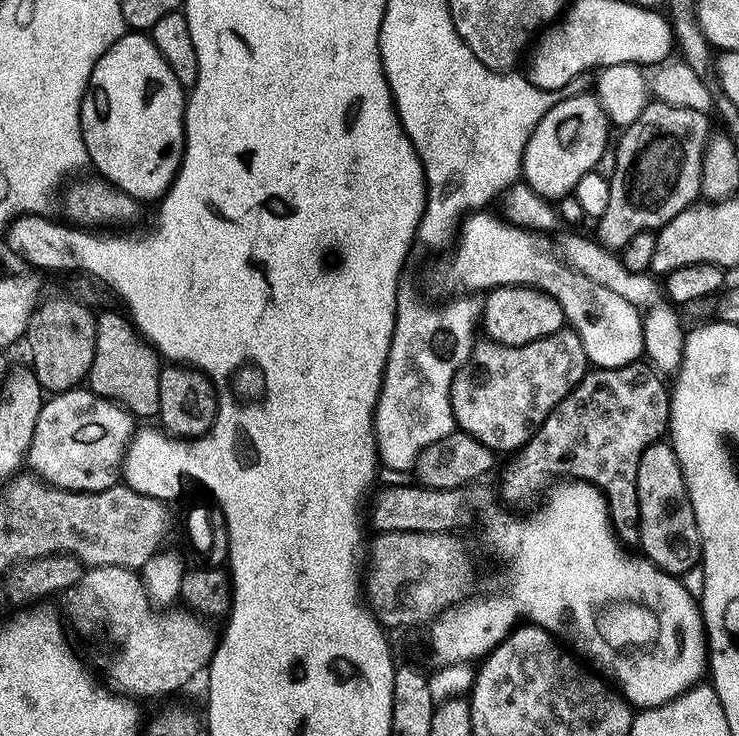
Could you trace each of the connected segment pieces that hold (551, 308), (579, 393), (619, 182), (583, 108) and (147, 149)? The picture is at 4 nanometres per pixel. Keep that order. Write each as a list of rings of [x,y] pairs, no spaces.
[[[512,284],[509,288],[493,288],[483,297],[483,335],[496,344],[517,348],[535,340],[546,338],[565,327],[564,311],[553,296],[538,288],[526,288]]]
[[[644,362],[628,364],[624,368],[593,367],[574,386],[571,392],[560,397],[552,413],[542,422],[542,426],[519,453],[520,461],[516,468],[508,472],[508,488],[504,496],[508,500],[528,500],[535,488],[547,489],[557,478],[584,480],[594,485],[608,499],[608,513],[612,528],[625,546],[640,543],[640,507],[638,506],[638,462],[651,444],[657,443],[660,436],[669,431],[672,419],[672,397],[665,377],[655,368]]]
[[[653,99],[638,114],[638,118],[619,133],[620,141],[615,141],[616,165],[612,168],[612,181],[608,184],[608,201],[604,204],[604,213],[596,224],[595,239],[609,250],[623,250],[626,242],[634,234],[656,232],[670,222],[682,210],[691,208],[700,196],[700,175],[704,147],[708,144],[708,112],[686,110],[682,106],[670,106],[666,102]]]
[[[595,95],[570,97],[556,102],[556,105],[540,119],[538,126],[526,142],[522,180],[549,202],[559,201],[561,197],[575,193],[577,191],[575,188],[579,186],[580,179],[587,172],[596,172],[598,158],[606,156],[609,151],[608,128],[610,129],[609,118],[602,110],[600,101],[596,99]]]
[[[132,30],[118,38],[118,42],[114,42],[114,46],[98,58],[80,107],[82,138],[86,142],[91,167],[96,167],[103,179],[121,188],[133,200],[159,201],[176,177],[180,160],[184,157],[185,103],[186,89],[180,85],[178,78],[174,78],[174,70],[166,66],[166,58],[158,54],[158,46],[154,46],[151,35]]]

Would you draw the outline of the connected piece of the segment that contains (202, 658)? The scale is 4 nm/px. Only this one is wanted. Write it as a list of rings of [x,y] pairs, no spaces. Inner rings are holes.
[[[115,564],[114,566],[102,566],[101,568],[89,568],[85,567],[82,578],[73,586],[69,588],[66,593],[66,599],[68,599],[68,612],[72,615],[72,620],[81,628],[84,632],[89,632],[90,635],[96,636],[99,632],[104,632],[106,639],[112,643],[112,649],[109,650],[108,656],[112,661],[108,664],[108,680],[107,683],[111,685],[117,693],[123,694],[129,698],[140,696],[164,696],[167,692],[176,692],[184,683],[187,682],[191,676],[196,676],[205,671],[208,665],[212,663],[212,655],[216,653],[216,646],[218,643],[218,632],[211,628],[209,621],[207,619],[201,618],[195,611],[184,610],[188,612],[170,612],[174,610],[168,610],[165,616],[159,616],[155,612],[157,609],[154,607],[152,600],[149,599],[149,594],[144,588],[144,584],[141,580],[141,573],[139,571],[133,570],[131,568],[123,568]]]

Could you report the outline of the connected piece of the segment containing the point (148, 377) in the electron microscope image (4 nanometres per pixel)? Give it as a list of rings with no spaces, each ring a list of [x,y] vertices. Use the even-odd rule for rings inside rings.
[[[100,312],[96,317],[94,338],[94,362],[88,371],[87,387],[96,396],[115,400],[133,417],[159,417],[158,382],[161,357],[151,344],[145,342],[127,315],[116,312]]]

